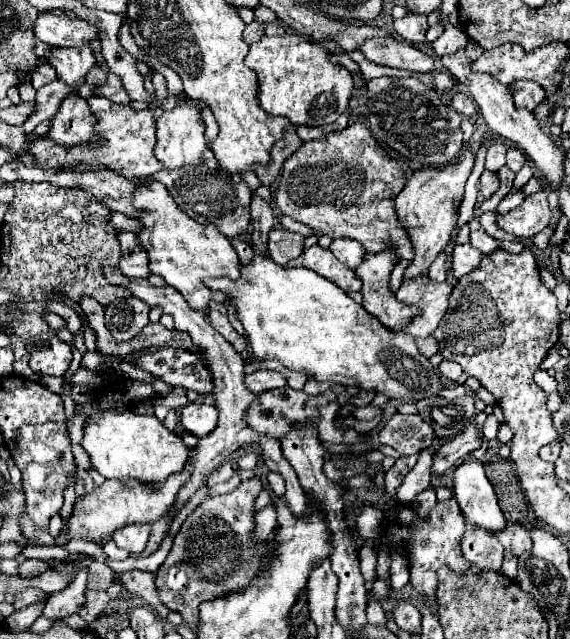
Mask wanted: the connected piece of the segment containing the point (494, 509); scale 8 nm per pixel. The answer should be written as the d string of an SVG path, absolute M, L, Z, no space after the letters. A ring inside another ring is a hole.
M465 461L455 469L453 493L471 525L487 531L505 529L507 521L497 503L495 489L485 477L481 461Z

